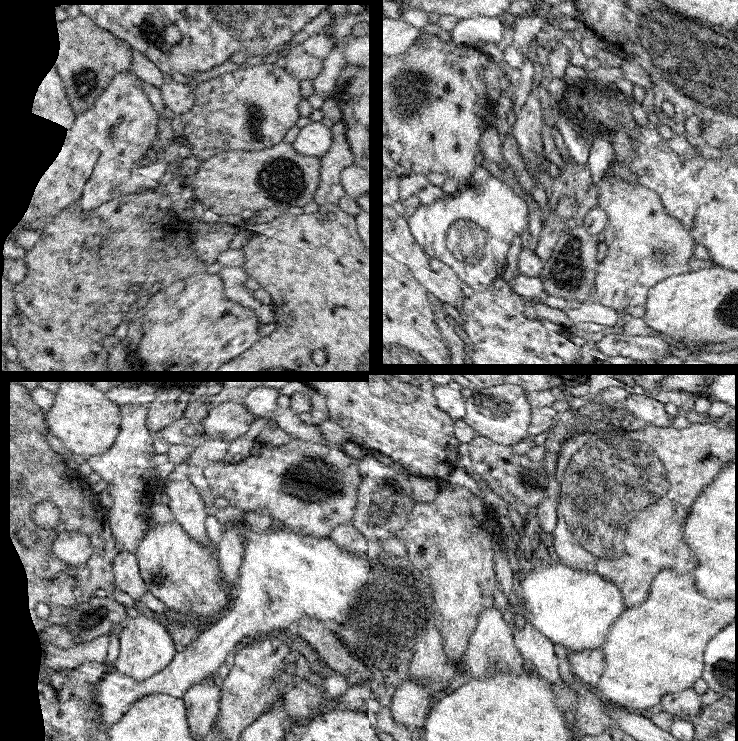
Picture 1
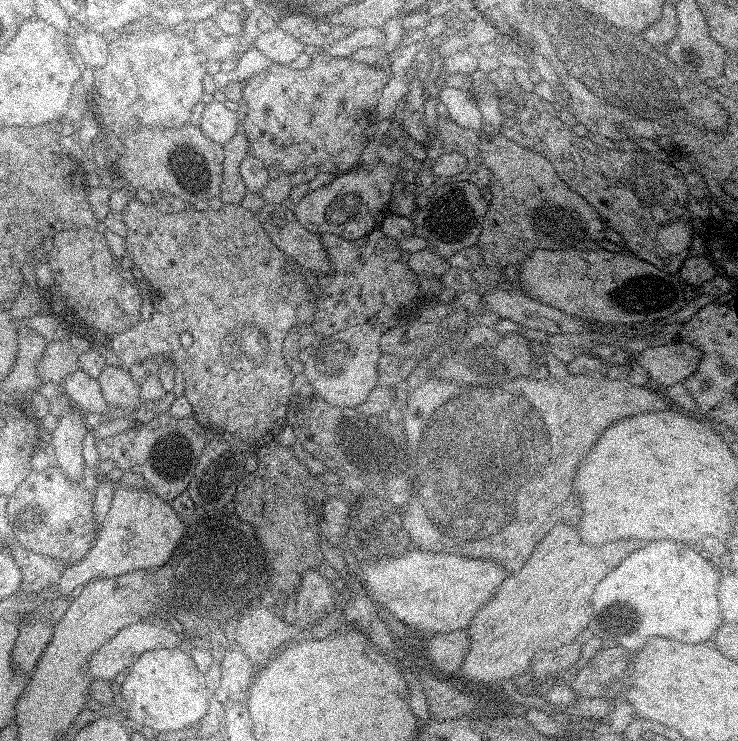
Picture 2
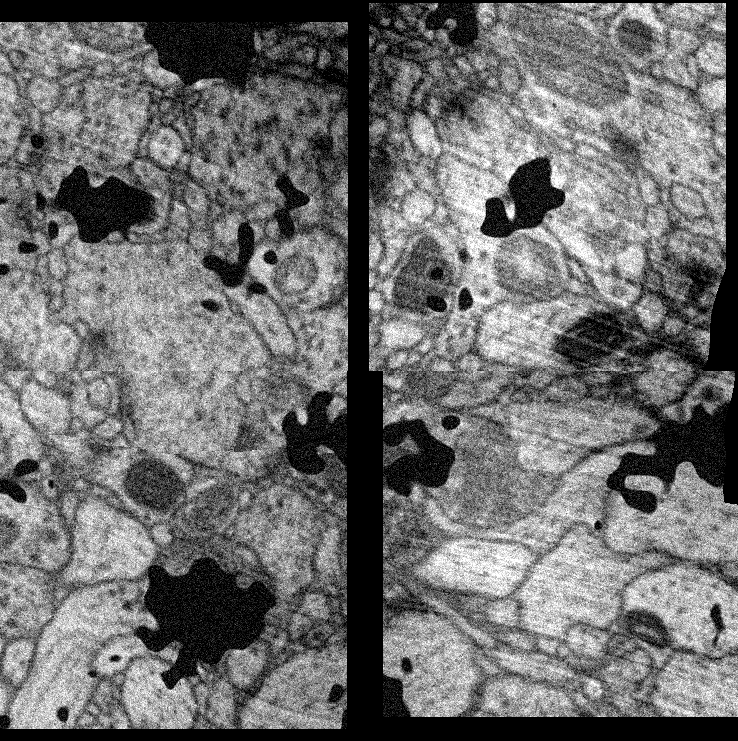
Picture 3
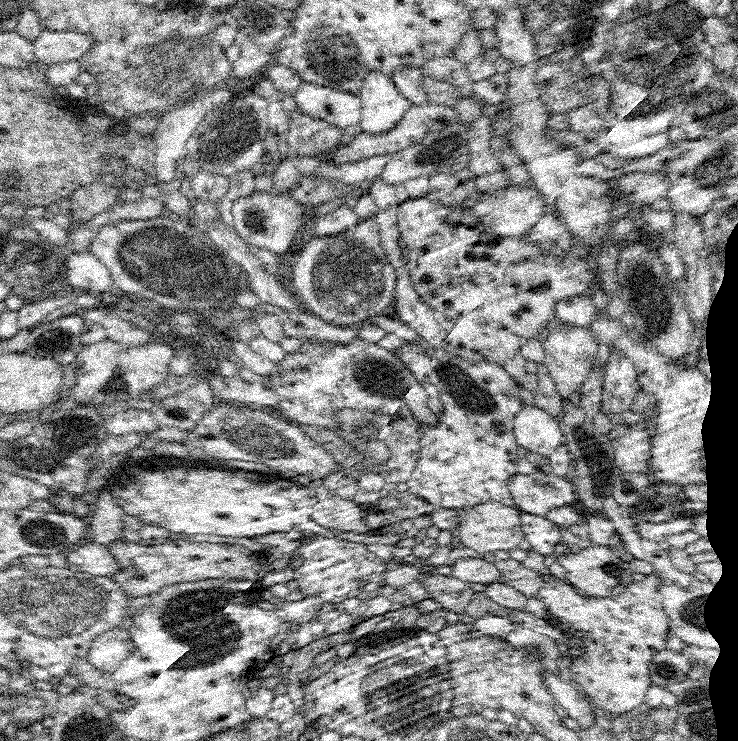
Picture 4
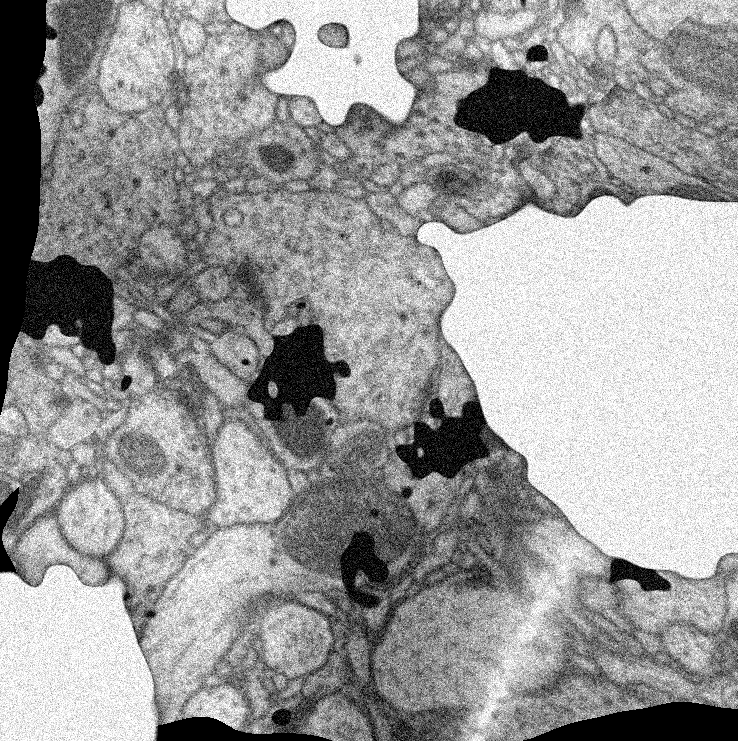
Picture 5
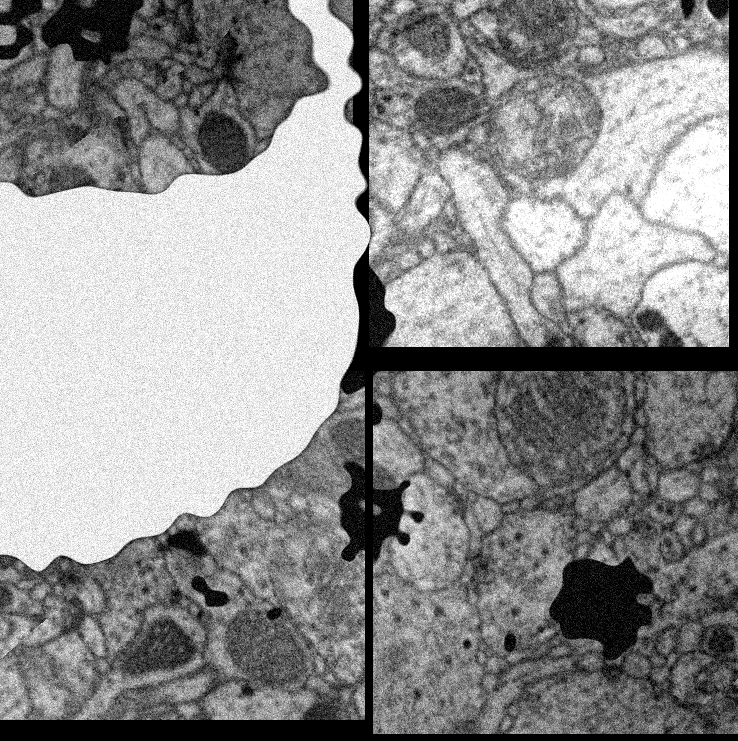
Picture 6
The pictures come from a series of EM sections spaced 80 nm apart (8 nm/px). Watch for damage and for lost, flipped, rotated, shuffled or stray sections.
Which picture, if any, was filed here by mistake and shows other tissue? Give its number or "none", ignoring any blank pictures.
4

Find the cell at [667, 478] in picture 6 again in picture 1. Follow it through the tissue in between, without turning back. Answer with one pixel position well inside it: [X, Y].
[392, 38]

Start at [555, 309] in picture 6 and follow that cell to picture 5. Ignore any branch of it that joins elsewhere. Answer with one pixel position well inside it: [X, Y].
[600, 596]

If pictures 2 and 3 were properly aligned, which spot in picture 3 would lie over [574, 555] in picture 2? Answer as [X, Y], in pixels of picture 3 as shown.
[592, 558]

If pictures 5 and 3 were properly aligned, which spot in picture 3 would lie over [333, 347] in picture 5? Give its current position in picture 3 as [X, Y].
[145, 407]

